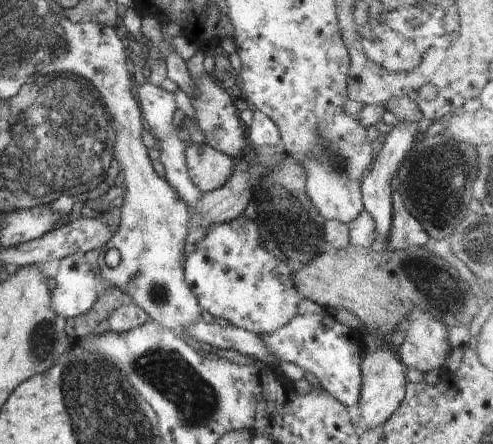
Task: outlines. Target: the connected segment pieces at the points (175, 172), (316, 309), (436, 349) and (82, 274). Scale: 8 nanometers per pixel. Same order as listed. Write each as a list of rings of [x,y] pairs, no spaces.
[[[145,79],[142,84],[138,84],[137,87],[138,94],[136,94],[136,99],[142,113],[144,124],[158,141],[157,146],[161,151],[159,159],[165,168],[165,179],[170,183],[170,186],[176,190],[187,206],[196,206],[196,202],[202,198],[202,194],[205,192],[200,190],[200,188],[192,182],[191,176],[188,176],[188,166],[186,166],[184,154],[185,146],[176,134],[176,132],[179,131],[178,126],[174,125],[174,112],[178,109],[175,94],[154,86],[148,79]]]
[[[308,299],[300,300],[296,316],[280,330],[260,336],[279,362],[292,362],[314,374],[321,388],[345,407],[358,406],[362,390],[361,362],[365,355],[362,332],[336,321],[331,310]]]
[[[412,310],[402,324],[406,332],[397,356],[407,368],[428,373],[441,369],[451,353],[448,329],[425,310]]]
[[[84,252],[59,260],[56,288],[52,290],[52,310],[62,318],[76,319],[86,314],[98,300],[100,277],[92,270]]]

